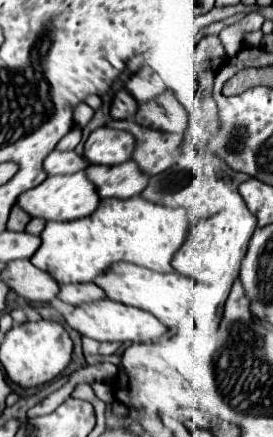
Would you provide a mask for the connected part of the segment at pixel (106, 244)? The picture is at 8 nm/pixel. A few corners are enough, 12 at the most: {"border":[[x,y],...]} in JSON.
{"border":[[101,199],[49,221],[31,263],[57,283],[117,261],[159,273],[185,241],[183,207]]}

